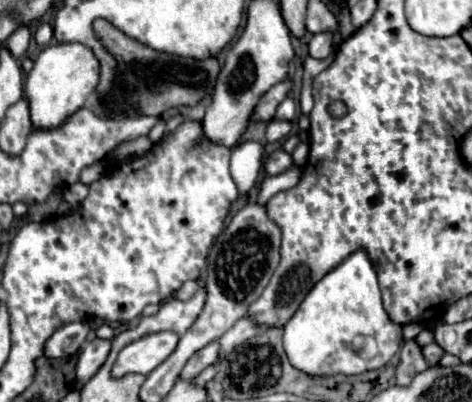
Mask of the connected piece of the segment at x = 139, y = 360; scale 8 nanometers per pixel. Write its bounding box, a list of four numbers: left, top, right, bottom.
[112,332,178,378]

